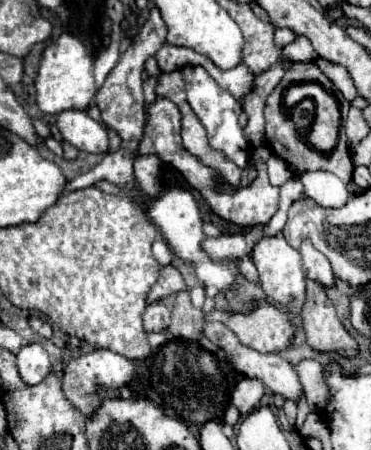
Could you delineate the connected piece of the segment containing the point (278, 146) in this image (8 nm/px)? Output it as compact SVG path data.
M311 61L311 63L293 63L287 71L285 71L285 77L279 81L279 85L269 93L267 101L265 101L265 121L267 121L267 127L265 127L265 137L267 137L267 143L269 147L273 149L273 153L277 153L279 157L283 157L287 161L287 165L291 167L293 173L301 173L301 171L317 171L317 169L327 169L331 173L335 173L343 183L349 183L351 181L351 175L353 175L353 163L351 163L351 153L349 153L349 147L345 145L345 131L341 129L339 133L339 141L337 145L331 149L331 153L323 153L315 147L311 147L305 139L305 131L311 127L313 123L313 111L311 111L311 105L309 103L297 103L295 107L291 109L285 109L285 103L283 103L283 93L287 91L287 85L295 85L295 81L319 81L321 85L333 85L327 77L323 77L323 73L319 71L319 67Z

